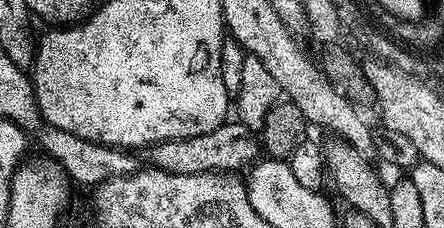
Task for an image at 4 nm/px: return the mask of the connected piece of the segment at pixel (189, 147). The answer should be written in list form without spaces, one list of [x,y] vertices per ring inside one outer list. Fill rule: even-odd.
[[[231,119],[205,135],[158,141],[156,145],[146,146],[146,153],[148,166],[173,175],[230,173],[243,168],[246,170],[260,156],[261,141],[252,130],[239,124],[238,120]]]

